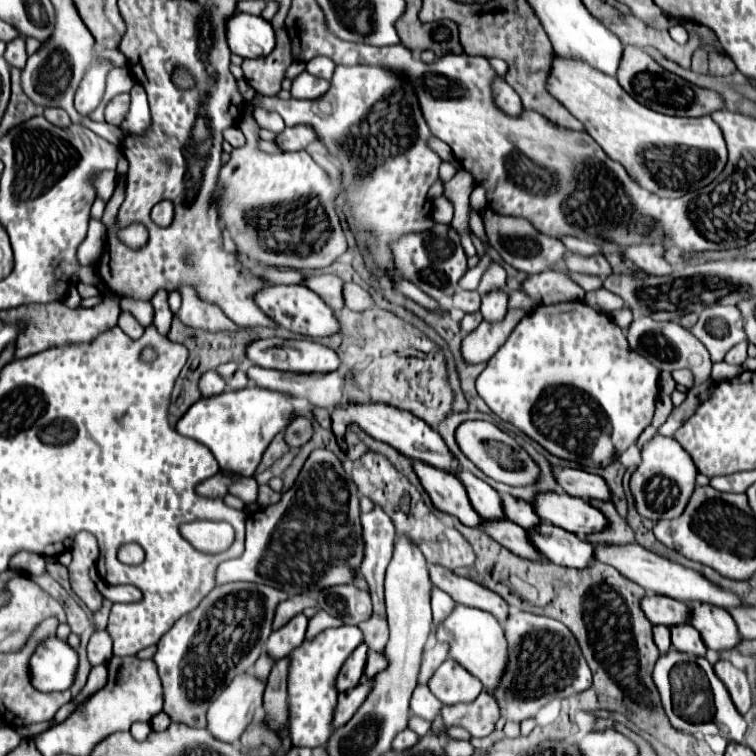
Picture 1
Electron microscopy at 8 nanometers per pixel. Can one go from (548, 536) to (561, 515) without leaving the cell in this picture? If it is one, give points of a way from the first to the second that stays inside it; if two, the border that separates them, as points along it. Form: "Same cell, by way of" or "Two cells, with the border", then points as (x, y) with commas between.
Two cells, with the border (542, 522), (551, 523), (552, 526), (560, 527), (562, 530), (575, 534), (577, 537), (587, 539)

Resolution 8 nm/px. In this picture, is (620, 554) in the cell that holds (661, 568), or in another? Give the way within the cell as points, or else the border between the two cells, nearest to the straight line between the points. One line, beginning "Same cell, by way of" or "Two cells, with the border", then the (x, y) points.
Same cell, by way of (658, 568)

